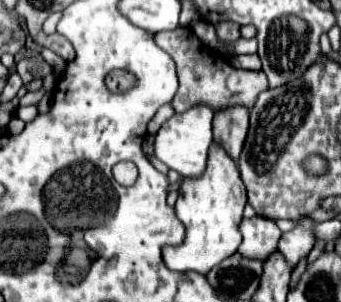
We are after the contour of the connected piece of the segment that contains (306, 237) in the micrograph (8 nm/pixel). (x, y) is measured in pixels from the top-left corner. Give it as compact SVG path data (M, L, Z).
M302 219L302 225L284 233L280 239L280 247L278 251L282 253L282 257L286 259L286 263L290 263L290 267L294 269L300 259L304 259L310 249L314 247L314 235L312 235L312 221L310 219Z

